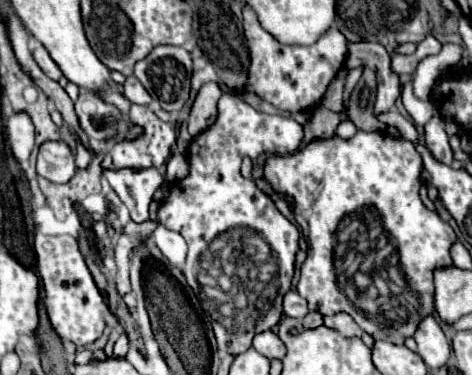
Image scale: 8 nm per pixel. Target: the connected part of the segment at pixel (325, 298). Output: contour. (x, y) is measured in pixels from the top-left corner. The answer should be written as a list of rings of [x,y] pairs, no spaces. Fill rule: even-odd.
[[[358,132],[354,138],[350,140],[342,140],[340,136],[334,136],[330,140],[316,140],[312,144],[308,144],[304,150],[298,150],[290,156],[272,156],[266,160],[264,166],[264,178],[272,184],[272,188],[276,192],[286,192],[294,198],[296,208],[294,208],[294,218],[298,222],[298,226],[302,228],[302,234],[308,242],[308,258],[302,264],[302,276],[298,282],[298,292],[300,296],[306,298],[308,308],[316,310],[320,314],[336,314],[336,312],[348,312],[358,326],[372,334],[374,340],[388,340],[394,344],[404,344],[404,338],[412,336],[416,332],[418,322],[432,314],[434,310],[434,282],[432,282],[432,270],[438,266],[448,266],[452,264],[450,260],[450,246],[456,242],[456,234],[454,230],[442,222],[438,218],[436,212],[428,210],[420,196],[420,170],[422,170],[422,160],[418,156],[418,152],[414,150],[414,146],[402,138],[392,138],[386,132]],[[362,208],[372,208],[380,214],[382,218],[382,226],[388,232],[388,236],[392,238],[392,242],[396,244],[398,256],[400,256],[400,266],[402,272],[406,276],[406,282],[410,284],[410,288],[416,292],[416,300],[420,302],[420,310],[412,316],[402,316],[400,320],[394,320],[390,324],[380,324],[374,318],[368,318],[364,310],[356,308],[338,288],[336,282],[336,270],[334,270],[334,248],[336,248],[336,230],[338,224],[342,222],[344,216],[360,212]]]

